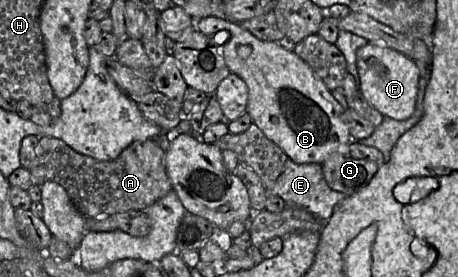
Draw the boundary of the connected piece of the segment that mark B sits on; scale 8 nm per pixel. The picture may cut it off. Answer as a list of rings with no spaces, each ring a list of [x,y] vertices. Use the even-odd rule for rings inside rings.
[[[204,17],[195,20],[194,27],[208,38],[214,38],[221,31],[230,33],[230,38],[218,46],[218,51],[230,72],[247,85],[247,113],[290,160],[297,164],[322,164],[352,141],[349,128],[343,120],[343,108],[311,67],[291,48],[275,41],[261,41],[240,24],[223,18]]]

